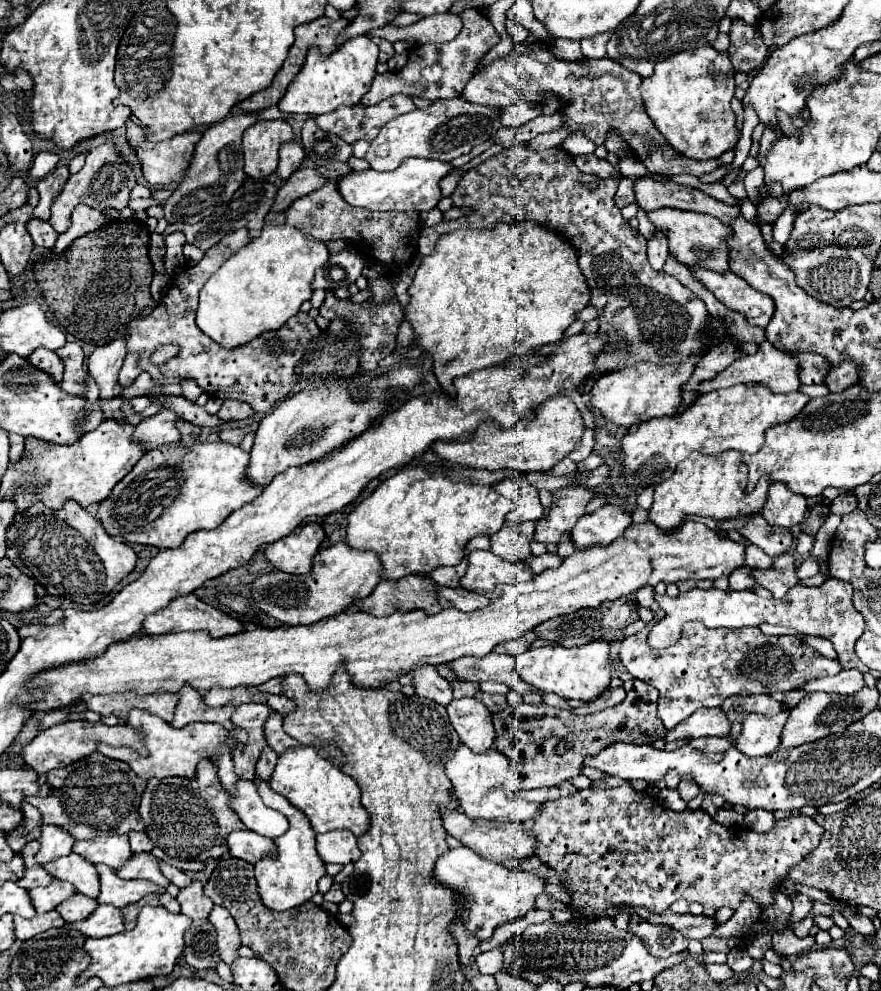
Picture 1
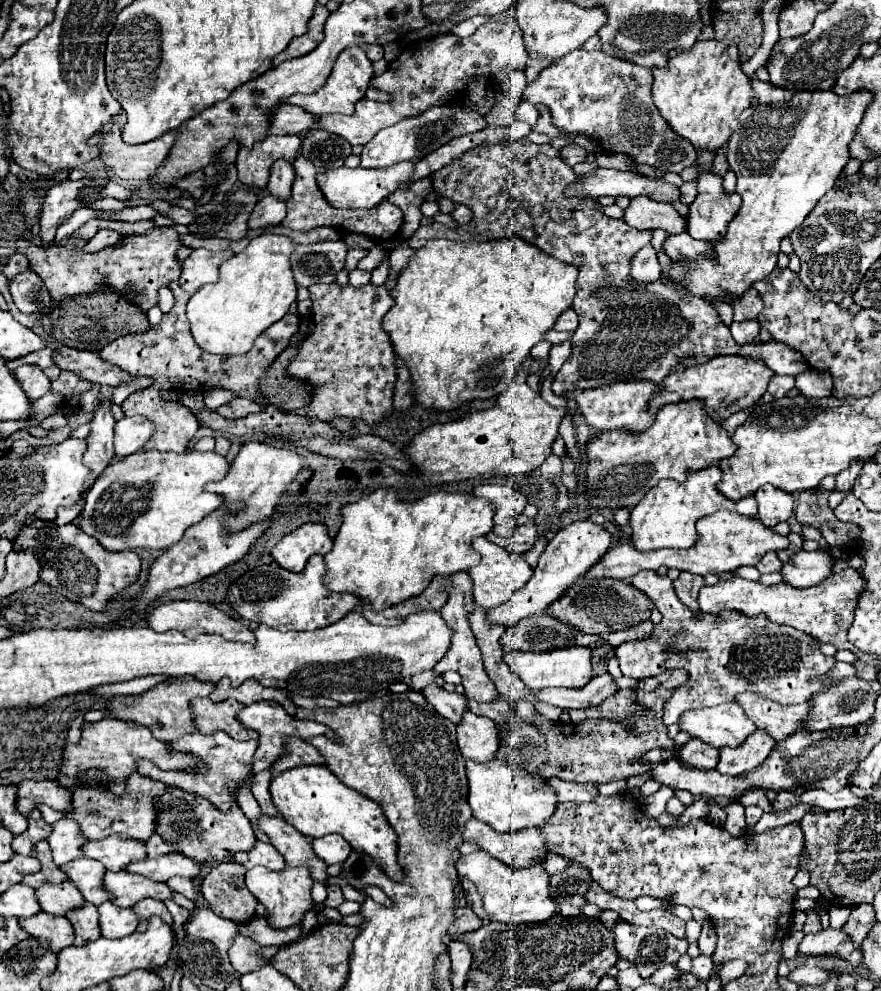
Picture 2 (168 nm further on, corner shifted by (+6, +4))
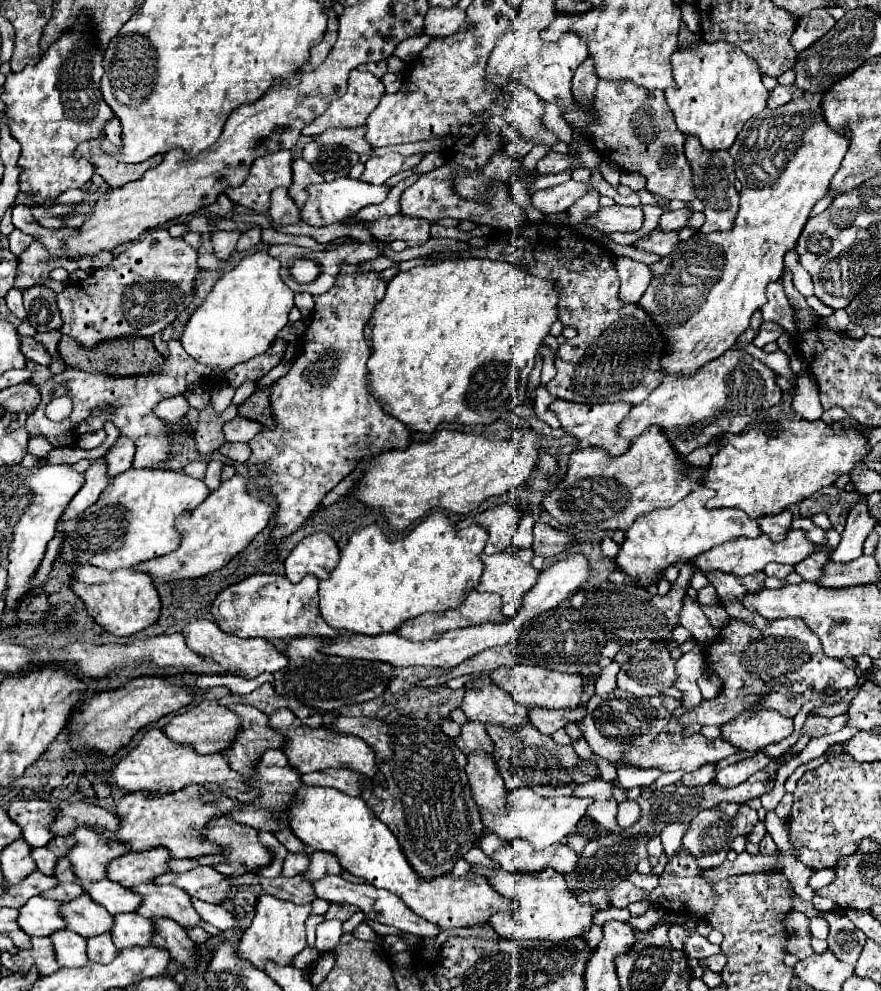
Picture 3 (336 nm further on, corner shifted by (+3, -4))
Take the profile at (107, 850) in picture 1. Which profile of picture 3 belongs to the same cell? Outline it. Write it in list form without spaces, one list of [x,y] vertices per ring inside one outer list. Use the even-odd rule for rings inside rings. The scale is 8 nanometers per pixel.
[[[151,848],[137,854],[129,852],[107,864],[107,878],[127,888],[141,882],[151,882],[155,876],[169,872],[169,858],[171,854],[167,854],[163,848]]]

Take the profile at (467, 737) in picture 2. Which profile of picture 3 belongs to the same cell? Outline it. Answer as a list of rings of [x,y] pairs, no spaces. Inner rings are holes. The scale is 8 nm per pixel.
[[[481,750],[471,752],[467,756],[465,772],[477,806],[487,806],[487,810],[503,810],[503,794],[507,790],[491,754]]]

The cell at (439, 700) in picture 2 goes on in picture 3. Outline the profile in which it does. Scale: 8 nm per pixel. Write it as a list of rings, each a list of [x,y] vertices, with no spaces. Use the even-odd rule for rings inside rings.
[[[467,720],[465,724],[461,724],[461,734],[457,736],[457,746],[459,750],[463,750],[465,754],[473,752],[473,750],[483,750],[483,752],[493,752],[493,742],[487,736],[487,730],[481,722],[475,720]]]

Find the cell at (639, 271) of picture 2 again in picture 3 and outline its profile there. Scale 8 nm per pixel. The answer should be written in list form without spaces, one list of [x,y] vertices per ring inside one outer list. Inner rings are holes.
[[[619,256],[617,258],[617,272],[619,272],[619,280],[621,280],[621,290],[619,290],[619,298],[625,304],[637,304],[641,300],[641,296],[645,294],[647,286],[651,284],[651,268],[647,264],[635,262],[631,258]]]

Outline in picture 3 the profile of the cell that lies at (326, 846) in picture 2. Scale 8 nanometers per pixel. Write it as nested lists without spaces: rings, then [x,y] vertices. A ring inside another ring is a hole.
[[[313,852],[311,854],[311,878],[323,878],[327,874],[341,874],[343,866],[331,852]]]

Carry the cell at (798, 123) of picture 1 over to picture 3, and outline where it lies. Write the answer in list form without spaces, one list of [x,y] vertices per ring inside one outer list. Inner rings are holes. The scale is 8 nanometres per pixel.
[[[777,86],[771,94],[769,94],[769,100],[767,100],[767,106],[769,108],[777,108],[777,106],[783,106],[787,102],[791,102],[793,98],[801,96],[803,92],[801,90],[795,90],[795,88],[785,88],[785,86]]]

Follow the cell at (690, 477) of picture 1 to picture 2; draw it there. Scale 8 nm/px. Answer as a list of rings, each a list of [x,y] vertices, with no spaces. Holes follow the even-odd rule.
[[[708,466],[706,470],[688,474],[688,480],[684,484],[678,484],[674,480],[662,480],[658,486],[648,490],[642,502],[636,504],[630,512],[632,544],[636,546],[636,550],[646,552],[654,548],[690,548],[698,540],[696,520],[716,510],[730,510],[751,518],[757,515],[758,506],[754,496],[746,496],[740,502],[732,502],[716,490],[718,482],[720,482],[720,468]]]

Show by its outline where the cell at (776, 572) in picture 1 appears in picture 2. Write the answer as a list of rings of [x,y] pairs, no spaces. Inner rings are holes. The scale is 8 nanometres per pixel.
[[[798,552],[788,564],[782,566],[784,582],[796,588],[808,588],[820,584],[832,574],[834,558],[828,552]]]

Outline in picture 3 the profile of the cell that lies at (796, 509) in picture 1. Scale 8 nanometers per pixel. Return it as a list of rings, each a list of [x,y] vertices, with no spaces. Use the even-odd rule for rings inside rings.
[[[781,510],[779,514],[765,514],[757,522],[761,532],[767,534],[771,540],[783,540],[791,528],[791,520],[793,520],[791,510]]]

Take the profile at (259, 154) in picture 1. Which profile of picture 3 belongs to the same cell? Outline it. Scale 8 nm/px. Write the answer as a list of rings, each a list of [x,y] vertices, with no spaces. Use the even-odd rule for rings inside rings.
[[[279,150],[275,154],[261,156],[253,162],[249,178],[235,188],[227,188],[225,196],[245,208],[251,208],[259,214],[269,210],[269,194],[277,186],[291,186],[293,152]]]

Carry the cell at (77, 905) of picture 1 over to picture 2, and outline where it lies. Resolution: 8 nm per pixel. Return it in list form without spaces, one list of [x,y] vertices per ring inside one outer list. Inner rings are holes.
[[[84,904],[82,908],[70,910],[66,914],[66,918],[72,922],[74,926],[74,934],[76,934],[76,946],[86,946],[88,942],[94,942],[96,938],[100,938],[100,924],[98,924],[98,910],[92,904]]]

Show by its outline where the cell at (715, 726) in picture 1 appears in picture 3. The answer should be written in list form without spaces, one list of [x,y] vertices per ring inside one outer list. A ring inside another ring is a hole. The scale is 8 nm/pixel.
[[[775,712],[741,714],[739,718],[719,726],[721,738],[743,752],[757,752],[769,744],[781,742],[793,732],[793,720]]]

